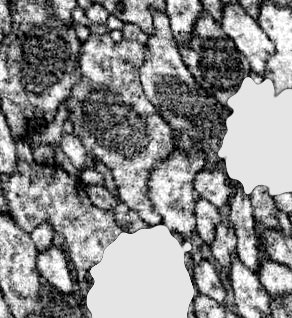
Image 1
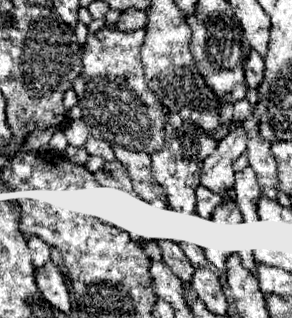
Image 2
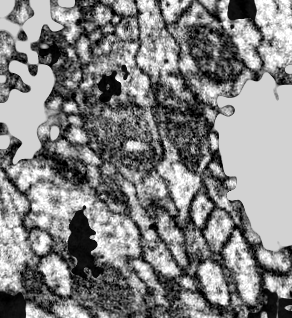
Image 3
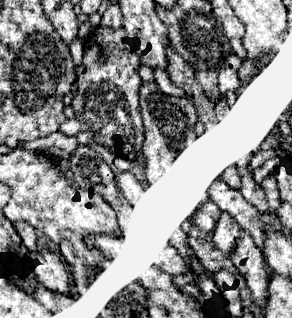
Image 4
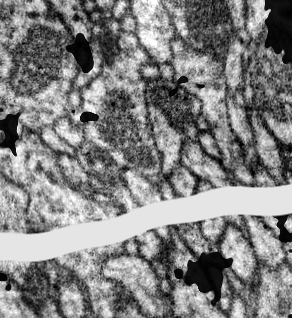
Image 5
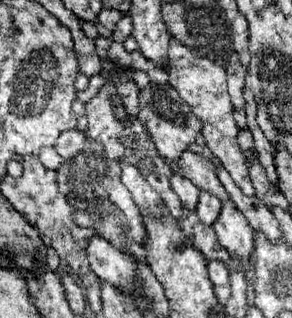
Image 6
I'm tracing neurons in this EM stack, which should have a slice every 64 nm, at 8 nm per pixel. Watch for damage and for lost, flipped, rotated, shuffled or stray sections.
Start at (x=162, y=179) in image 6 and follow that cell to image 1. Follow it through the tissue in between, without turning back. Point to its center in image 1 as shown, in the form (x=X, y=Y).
(x=115, y=124)

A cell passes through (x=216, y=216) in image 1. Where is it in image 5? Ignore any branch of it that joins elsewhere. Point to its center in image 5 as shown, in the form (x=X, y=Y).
(x=184, y=183)

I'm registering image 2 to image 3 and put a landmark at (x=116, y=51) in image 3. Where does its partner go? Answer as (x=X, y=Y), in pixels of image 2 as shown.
(x=115, y=44)

